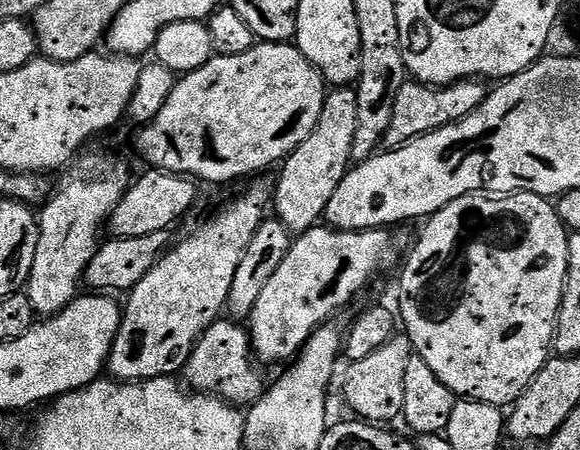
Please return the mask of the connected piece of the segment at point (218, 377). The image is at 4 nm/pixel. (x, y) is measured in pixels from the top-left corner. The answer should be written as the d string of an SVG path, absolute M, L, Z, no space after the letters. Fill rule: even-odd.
M219 318L190 351L184 377L186 376L187 380L185 383L199 394L217 396L219 400L235 406L249 406L263 394L261 370L263 371L256 363L256 357L250 347L249 331L241 323L229 318Z

